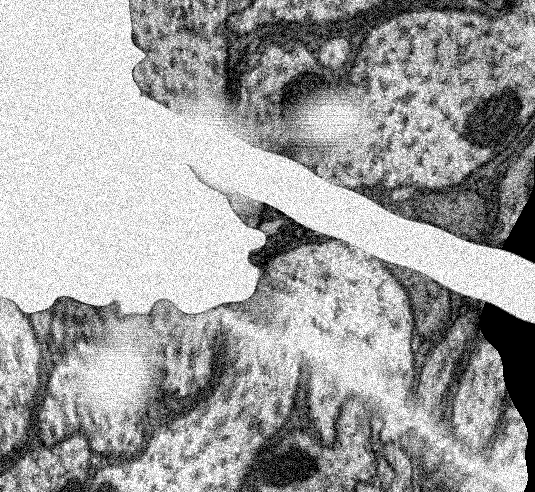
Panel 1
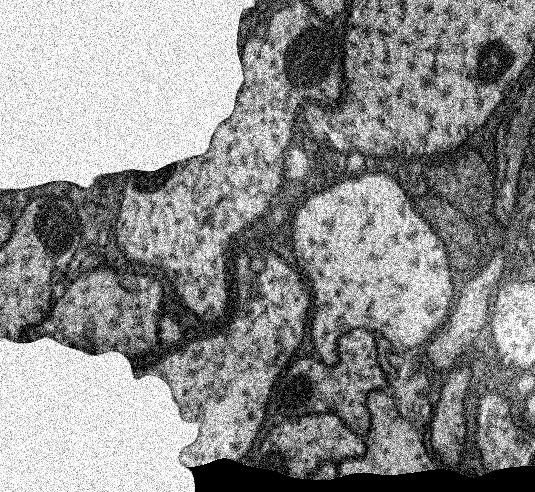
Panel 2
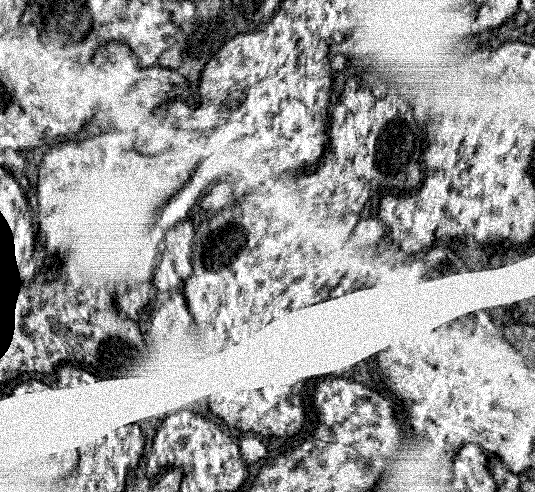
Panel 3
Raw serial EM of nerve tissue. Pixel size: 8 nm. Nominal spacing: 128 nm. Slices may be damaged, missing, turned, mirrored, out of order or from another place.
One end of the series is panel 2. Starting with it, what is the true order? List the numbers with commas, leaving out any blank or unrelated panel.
2, 1, 3

